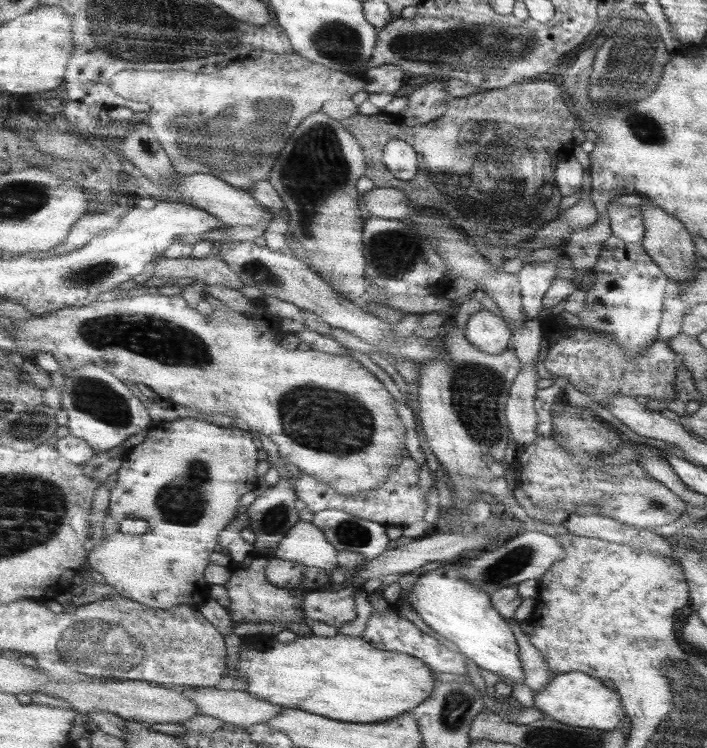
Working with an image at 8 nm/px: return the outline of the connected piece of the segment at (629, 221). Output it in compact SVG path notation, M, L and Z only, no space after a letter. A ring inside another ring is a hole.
M609 202L609 226L613 238L625 242L625 244L639 244L645 234L645 226L641 220L641 214L637 208L625 208L625 206L613 206Z

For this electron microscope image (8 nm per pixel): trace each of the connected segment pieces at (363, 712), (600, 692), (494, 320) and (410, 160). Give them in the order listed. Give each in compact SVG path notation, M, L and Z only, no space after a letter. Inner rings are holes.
M311 634L307 638L297 638L291 644L277 642L267 650L247 650L245 646L239 646L237 654L239 654L237 668L235 670L227 668L227 674L237 676L235 680L243 678L245 690L249 694L283 708L299 708L349 724L383 722L413 712L413 708L419 708L433 696L433 688L437 686L431 668L423 660L403 652L379 650L363 636L353 638L353 636L337 634L333 638L325 638L325 636Z
M567 672L555 676L547 688L535 694L535 706L551 720L575 726L575 728L595 728L603 732L613 732L621 720L625 718L621 698L615 690L609 690L603 686L603 682L587 676L585 672Z
M489 310L477 312L471 316L465 336L477 350L483 350L491 356L501 356L507 350L513 350L513 330L503 316L497 316Z
M393 138L385 148L385 164L387 168L403 182L409 182L419 172L419 160L417 152L413 150L413 144L401 138Z

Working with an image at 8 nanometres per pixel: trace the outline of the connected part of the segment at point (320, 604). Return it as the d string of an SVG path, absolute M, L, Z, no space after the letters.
M347 584L345 590L329 590L329 592L309 592L301 598L301 610L307 614L307 622L325 622L333 626L349 626L351 620L357 618L355 592L359 588L355 584Z

